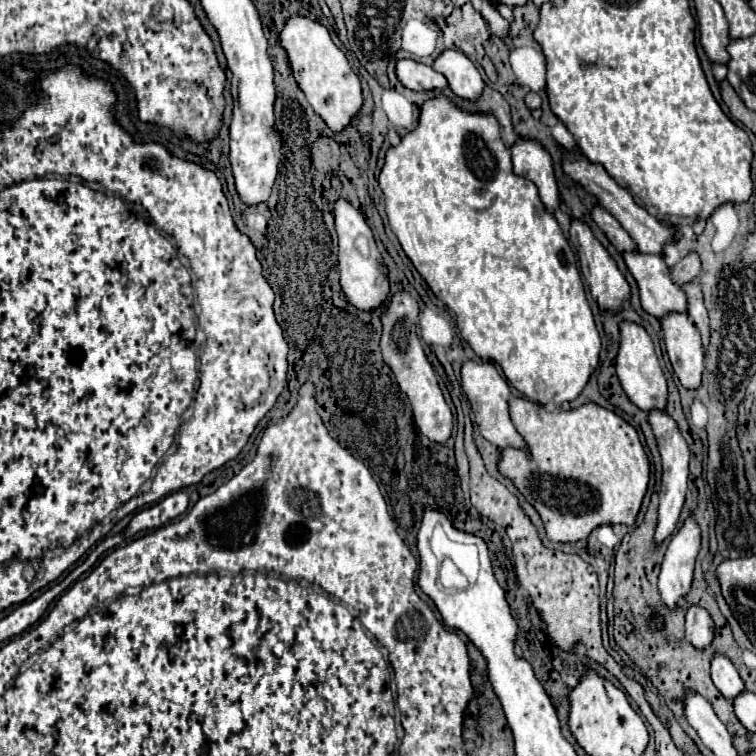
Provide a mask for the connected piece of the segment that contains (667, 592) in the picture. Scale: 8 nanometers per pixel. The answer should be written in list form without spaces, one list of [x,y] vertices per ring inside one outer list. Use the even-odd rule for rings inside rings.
[[[686,519],[682,529],[672,537],[666,549],[662,573],[658,577],[660,597],[670,611],[672,607],[678,605],[678,601],[684,595],[688,595],[692,587],[692,573],[698,549],[700,549],[700,529],[694,523],[694,519]]]

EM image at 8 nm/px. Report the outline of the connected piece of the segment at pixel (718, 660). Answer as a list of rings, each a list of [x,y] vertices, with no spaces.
[[[716,655],[712,661],[712,681],[716,685],[716,689],[726,697],[726,699],[736,699],[736,695],[740,695],[740,691],[746,691],[742,677],[738,675],[736,667],[732,665],[732,661],[728,657]]]

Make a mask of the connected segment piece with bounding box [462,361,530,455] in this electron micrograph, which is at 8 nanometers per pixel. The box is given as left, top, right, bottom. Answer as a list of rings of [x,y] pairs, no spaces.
[[[466,361],[462,365],[462,389],[472,405],[474,417],[476,417],[476,425],[480,429],[480,435],[490,441],[492,445],[496,445],[498,449],[504,447],[516,447],[516,449],[524,449],[528,455],[528,445],[524,441],[524,437],[516,431],[516,427],[510,421],[510,385],[508,381],[496,371],[496,367],[492,363],[474,363],[474,361]]]

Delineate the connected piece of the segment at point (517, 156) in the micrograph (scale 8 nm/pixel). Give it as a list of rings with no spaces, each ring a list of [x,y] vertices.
[[[520,139],[512,149],[514,173],[530,179],[540,193],[540,199],[548,213],[554,213],[560,207],[560,193],[556,187],[552,159],[536,141]]]

